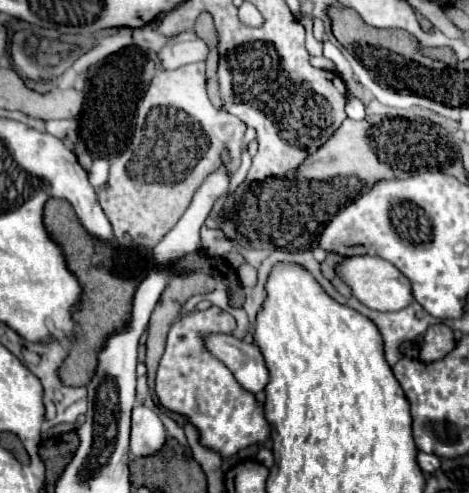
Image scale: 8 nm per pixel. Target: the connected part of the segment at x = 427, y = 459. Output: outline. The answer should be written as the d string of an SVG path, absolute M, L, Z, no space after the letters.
M418 453L418 465L424 473L434 473L440 467L440 457L428 455L428 453Z

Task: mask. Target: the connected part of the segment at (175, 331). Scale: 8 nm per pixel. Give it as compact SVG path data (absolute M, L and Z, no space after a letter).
M220 307L190 311L174 321L168 333L166 351L160 359L154 391L164 409L184 415L198 429L198 443L220 457L232 457L240 449L264 443L270 437L270 425L256 397L240 387L230 369L208 353L204 335L232 333L236 319Z

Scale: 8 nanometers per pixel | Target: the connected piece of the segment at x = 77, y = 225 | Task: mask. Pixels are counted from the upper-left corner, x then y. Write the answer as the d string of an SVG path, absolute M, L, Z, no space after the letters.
M50 199L44 209L44 223L52 239L64 249L70 271L80 279L84 295L80 309L74 319L82 327L82 335L74 341L70 355L60 367L60 379L66 385L80 387L88 385L92 379L92 369L96 369L96 353L104 349L104 341L128 325L128 313L132 313L132 293L136 285L144 279L144 273L154 267L150 251L140 247L122 247L118 243L108 243L92 237L76 217L72 205L64 199Z

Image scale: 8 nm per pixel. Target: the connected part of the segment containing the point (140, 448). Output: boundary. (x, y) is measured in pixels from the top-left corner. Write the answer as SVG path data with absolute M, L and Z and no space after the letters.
M136 405L132 411L130 451L136 457L150 457L160 453L164 443L166 443L166 429L158 413L144 405Z

